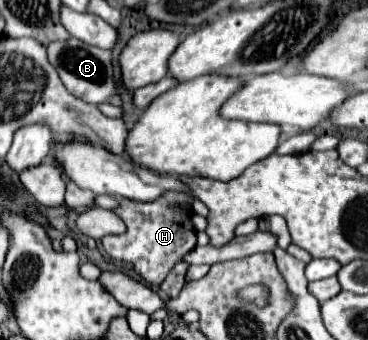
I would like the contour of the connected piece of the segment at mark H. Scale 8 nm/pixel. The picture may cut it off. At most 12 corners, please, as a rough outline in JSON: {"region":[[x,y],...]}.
{"region":[[168,191],[152,203],[122,199],[124,235],[106,235],[104,251],[132,263],[146,283],[196,247],[192,203]]}

